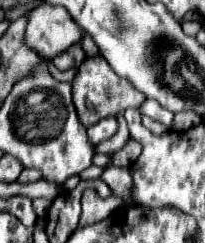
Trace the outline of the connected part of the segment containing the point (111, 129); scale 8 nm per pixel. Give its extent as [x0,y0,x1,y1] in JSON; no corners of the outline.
[87,117,117,145]

